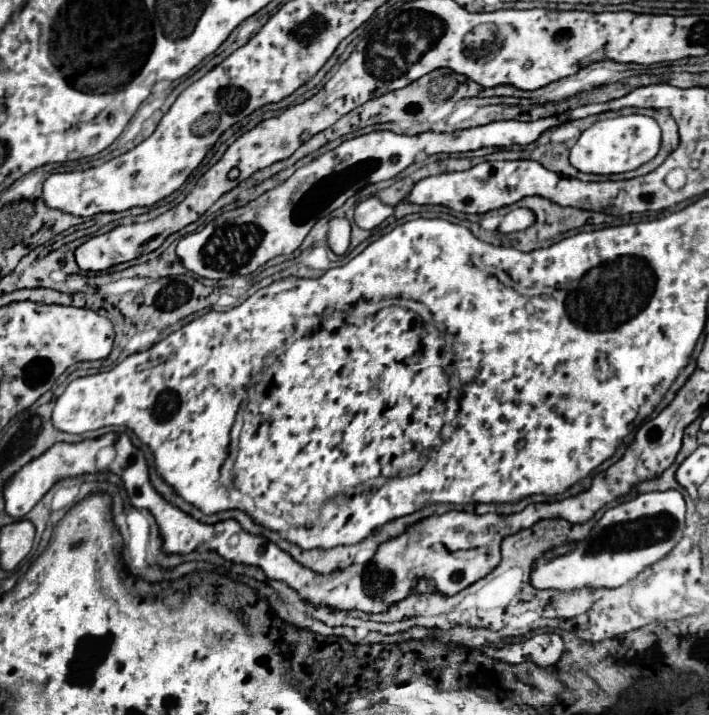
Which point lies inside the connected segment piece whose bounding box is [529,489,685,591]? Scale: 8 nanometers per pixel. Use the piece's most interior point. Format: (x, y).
(636, 533)

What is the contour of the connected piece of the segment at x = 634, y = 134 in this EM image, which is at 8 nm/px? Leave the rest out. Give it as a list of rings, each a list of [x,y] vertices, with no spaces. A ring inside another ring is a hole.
[[[637,113],[621,115],[615,119],[597,121],[589,129],[585,129],[577,139],[577,143],[571,147],[569,161],[575,169],[583,173],[599,173],[599,175],[625,173],[653,159],[659,151],[659,145],[661,145],[661,129],[653,117]]]

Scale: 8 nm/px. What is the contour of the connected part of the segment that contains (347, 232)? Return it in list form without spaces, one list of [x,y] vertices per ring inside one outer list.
[[[333,217],[329,219],[329,231],[327,231],[327,245],[335,255],[345,255],[349,249],[351,239],[351,225],[345,217]]]

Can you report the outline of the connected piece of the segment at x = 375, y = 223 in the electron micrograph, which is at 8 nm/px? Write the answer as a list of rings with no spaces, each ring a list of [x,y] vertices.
[[[369,197],[355,207],[355,223],[361,229],[375,229],[394,212],[393,207],[381,203],[377,197]]]

